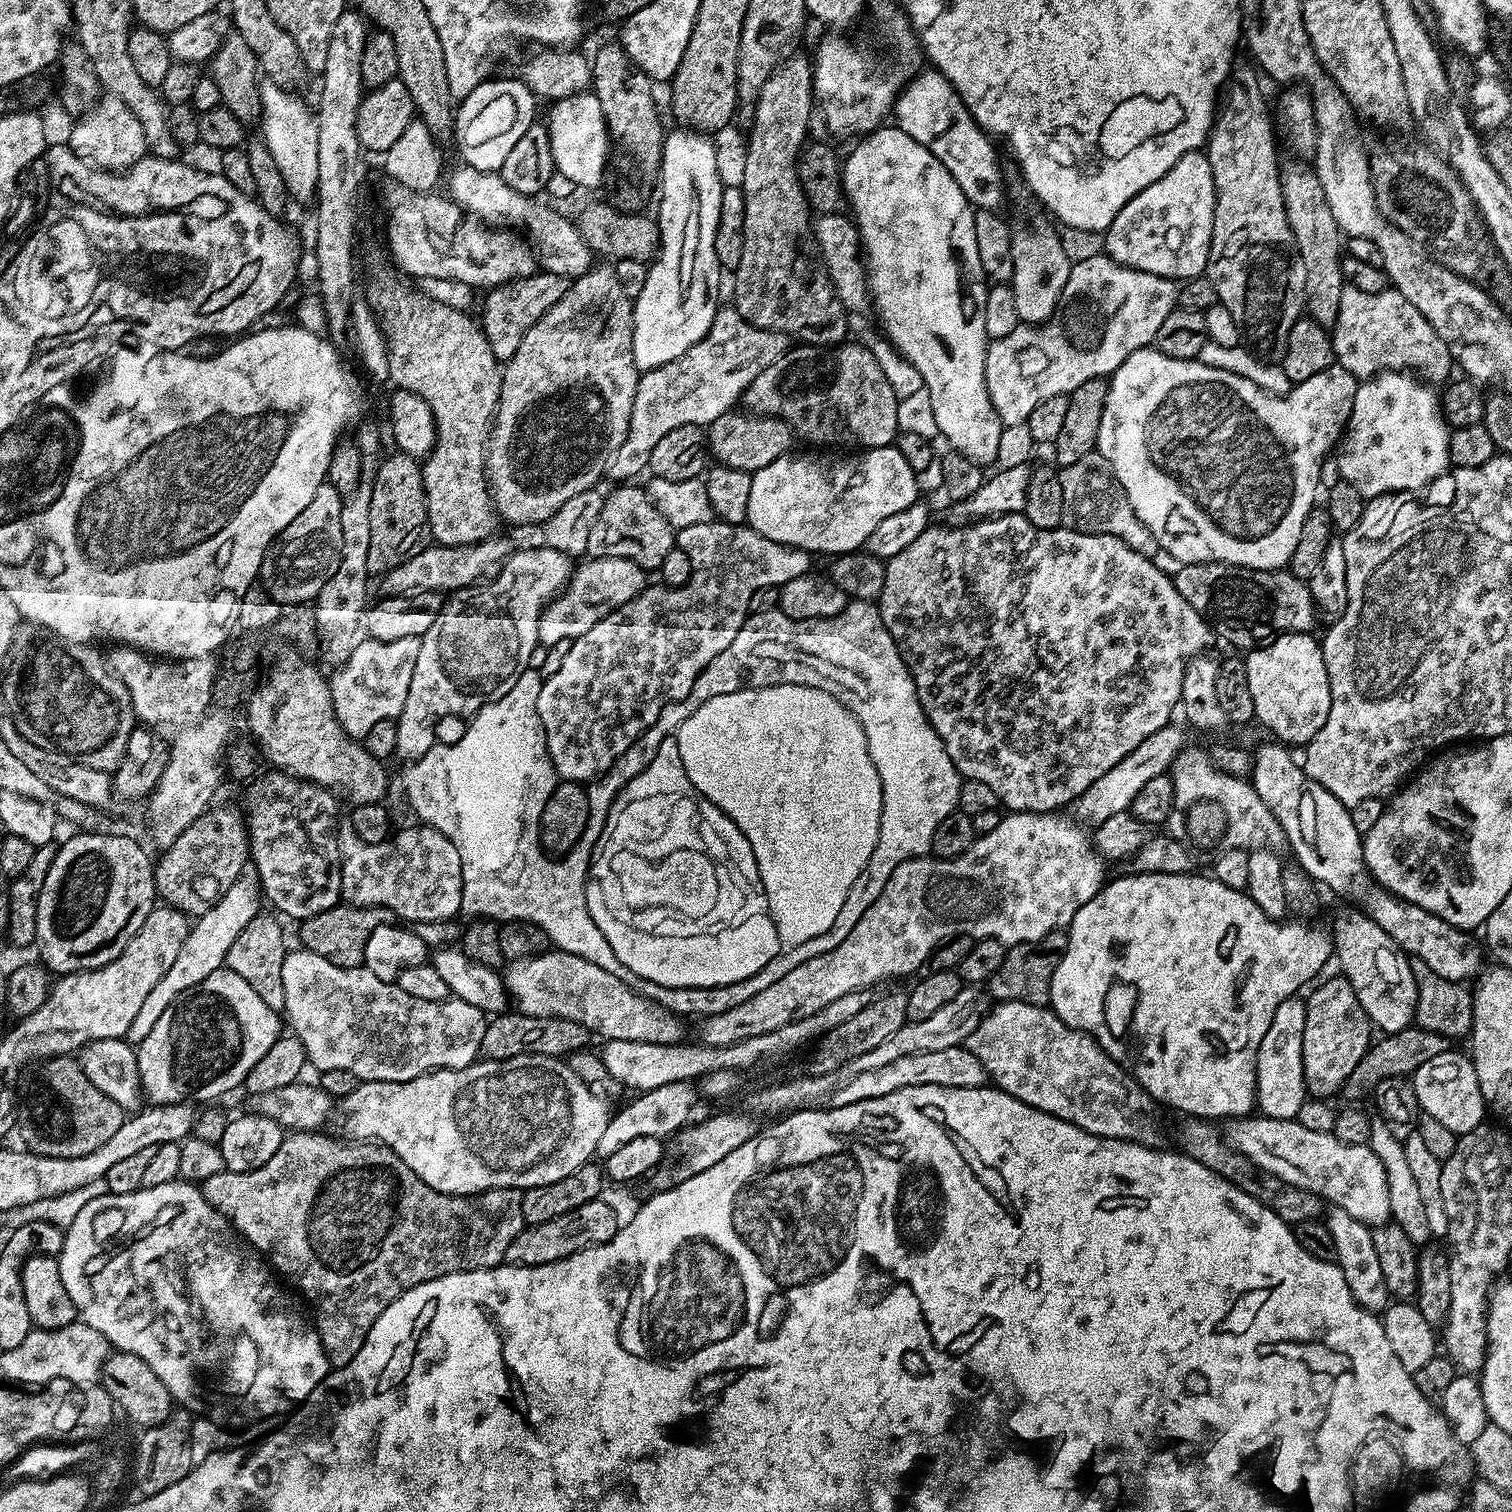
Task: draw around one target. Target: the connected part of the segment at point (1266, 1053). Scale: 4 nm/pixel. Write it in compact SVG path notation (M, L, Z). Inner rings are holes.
M1293 998L1282 1002L1274 1010L1274 1019L1270 1021L1270 1030L1258 1046L1256 1059L1256 1108L1259 1115L1295 1120L1298 1109L1309 1095L1304 1084L1304 1067L1302 1066L1302 1030L1306 1028L1305 1001Z

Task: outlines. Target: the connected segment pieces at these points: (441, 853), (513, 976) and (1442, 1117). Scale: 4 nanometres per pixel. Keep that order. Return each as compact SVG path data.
M351 826L339 829L343 903L356 908L394 910L401 921L417 920L420 924L448 920L460 912L462 861L454 843L436 828L416 827L420 828L404 828L397 836L389 835L377 844L362 842Z
M549 950L525 960L511 961L503 969L502 979L514 1001L515 1011L525 1012L528 1016L570 1018L570 1022L586 1026L589 1034L596 1035L597 1032L604 1042L677 1044L685 1039L685 1021L679 1015L633 991L609 971L574 954Z
M1449 1050L1438 1054L1430 1058L1430 1062L1422 1062L1422 1066L1418 1066L1410 1079L1423 1115L1438 1118L1442 1126L1458 1134L1472 1132L1485 1123L1486 1105L1478 1086L1478 1074L1465 1053L1463 1056L1460 1052Z

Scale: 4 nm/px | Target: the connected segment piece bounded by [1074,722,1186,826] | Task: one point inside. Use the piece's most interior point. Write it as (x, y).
(1115, 792)

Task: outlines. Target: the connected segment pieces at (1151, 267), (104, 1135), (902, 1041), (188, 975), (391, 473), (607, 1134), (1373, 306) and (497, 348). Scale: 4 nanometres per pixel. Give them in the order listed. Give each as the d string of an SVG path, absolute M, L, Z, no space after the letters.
M1200 150L1182 154L1182 158L1178 158L1178 162L1174 162L1174 166L1170 166L1170 170L1162 174L1162 178L1158 178L1158 182L1134 194L1134 198L1130 198L1130 202L1126 202L1122 210L1118 210L1118 218L1114 218L1108 231L1103 233L1103 251L1111 260L1127 268L1142 270L1146 274L1158 274L1177 282L1194 280L1208 271L1215 205L1214 178L1207 155Z
M75 1055L52 1056L39 1061L23 1077L23 1084L24 1089L21 1087L18 1092L14 1128L17 1133L20 1131L20 1140L24 1143L21 1145L35 1156L82 1158L82 1154L98 1150L126 1119L125 1109L120 1108L114 1098L106 1098L106 1094L82 1074Z
M961 987L958 998L946 1002L946 1006L940 1007L935 1014L930 1014L930 1018L909 1020L902 1026L902 1030L896 1031L891 1038L886 1038L886 1042L882 1042L874 1050L869 1050L867 1054L854 1058L854 1062L850 1062L847 1066L847 1075L862 1074L862 1070L874 1070L878 1066L886 1066L889 1062L895 1062L897 1058L906 1058L906 1054L961 1047L984 1017L986 1011L984 1000L986 1001L985 993L979 987Z
M245 874L236 879L234 886L230 886L230 890L226 890L226 894L222 894L222 898L218 898L218 902L210 906L206 914L195 917L194 923L188 929L186 942L182 942L182 950L178 950L178 958L174 958L174 966L170 966L170 970L166 970L166 974L158 978L158 986L154 986L154 990L146 994L146 1002L142 1002L138 1014L134 1014L134 1022L130 1022L126 1037L129 1044L139 1046L146 1034L154 1030L154 1022L162 1018L162 1010L166 1010L166 1006L170 1006L174 998L198 986L202 978L210 978L214 970L225 967L224 959L230 946L234 946L234 938L238 938L242 930L246 930L246 925L255 916L261 915L260 904L262 905L262 889L259 879L255 875Z
M393 451L391 454L385 455L377 463L376 479L372 482L372 490L373 498L370 499L370 548L367 555L367 565L369 573L383 574L402 566L402 562L414 558L414 554L418 554L423 548L429 547L428 511L424 497L421 461L416 460L413 456L407 456L405 452Z
M683 1080L682 1082L670 1082L666 1086L658 1086L649 1092L633 1095L633 1100L621 1112L613 1111L609 1115L606 1130L602 1133L602 1138L598 1138L596 1156L607 1158L610 1154L614 1154L614 1150L618 1150L624 1143L634 1138L664 1140L674 1135L676 1131L679 1133L689 1123L688 1111L696 1104L696 1092L698 1096L695 1083Z
M1345 286L1342 300L1338 302L1338 318L1331 325L1330 335L1335 363L1358 378L1371 378L1386 371L1411 370L1425 381L1437 382L1447 381L1447 376L1454 372L1448 343L1438 338L1434 326L1430 326L1430 322L1418 314L1411 302L1406 302L1406 298L1394 290L1366 294L1357 288Z
M543 270L537 276L513 278L506 284L493 287L484 300L484 320L482 327L494 358L506 362L518 350L518 346L529 339L532 327L564 297L570 280L566 276L555 276Z

